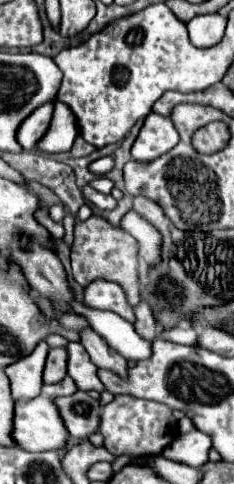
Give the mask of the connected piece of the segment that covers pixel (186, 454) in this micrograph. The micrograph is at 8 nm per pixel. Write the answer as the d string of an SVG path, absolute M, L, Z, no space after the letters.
M193 430L189 434L179 434L165 450L163 458L171 462L179 462L185 466L203 466L209 458L207 452L211 448L211 438L199 430Z

